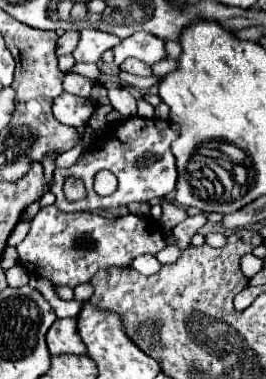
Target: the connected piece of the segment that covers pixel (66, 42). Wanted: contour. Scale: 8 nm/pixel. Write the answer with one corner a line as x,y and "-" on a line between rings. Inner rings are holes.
65,31
59,41
57,41
57,57
61,55
71,55
77,47
77,41
79,41
79,31

